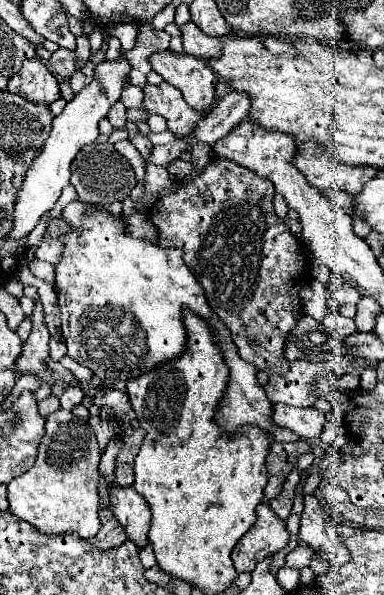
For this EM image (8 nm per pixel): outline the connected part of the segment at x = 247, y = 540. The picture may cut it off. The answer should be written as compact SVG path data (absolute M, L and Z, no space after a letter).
M258 504L258 518L254 526L238 540L232 552L232 562L236 572L252 572L254 566L282 550L288 544L288 530L268 504Z

